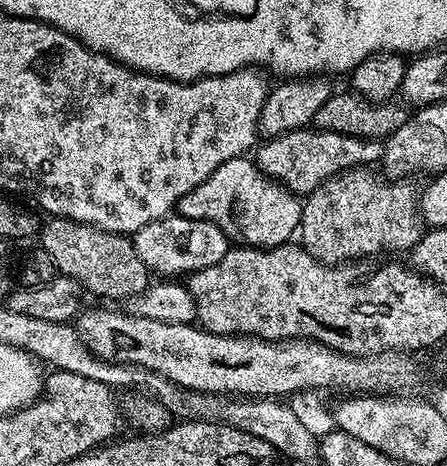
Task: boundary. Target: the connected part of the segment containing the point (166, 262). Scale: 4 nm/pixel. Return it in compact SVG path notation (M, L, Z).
M178 212L146 224L134 235L132 243L138 256L142 256L142 264L146 264L149 271L156 276L176 276L172 274L187 276L193 274L195 270L210 268L210 264L218 264L230 248L226 232L222 232L222 228L218 228L218 224L210 224L210 220L190 220L182 217Z

